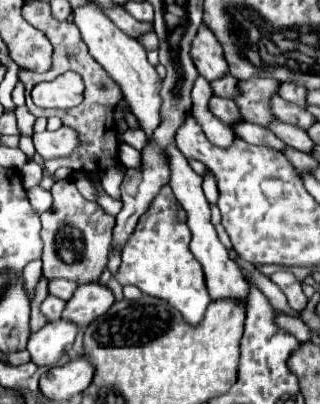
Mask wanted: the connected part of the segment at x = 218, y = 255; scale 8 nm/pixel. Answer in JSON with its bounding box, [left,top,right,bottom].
[165,148,249,302]

